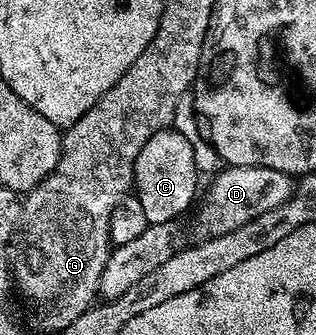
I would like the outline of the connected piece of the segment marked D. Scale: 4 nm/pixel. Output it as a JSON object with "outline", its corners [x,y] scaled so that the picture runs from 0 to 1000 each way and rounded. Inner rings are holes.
{"outline":[[[775,493],[712,496],[699,513],[671,531],[671,555],[658,579],[630,603],[620,636],[623,710],[649,713],[690,701],[728,699],[753,678],[829,642],[861,618],[889,615],[921,591],[930,534],[911,516],[873,510],[848,499],[778,499]]]}

